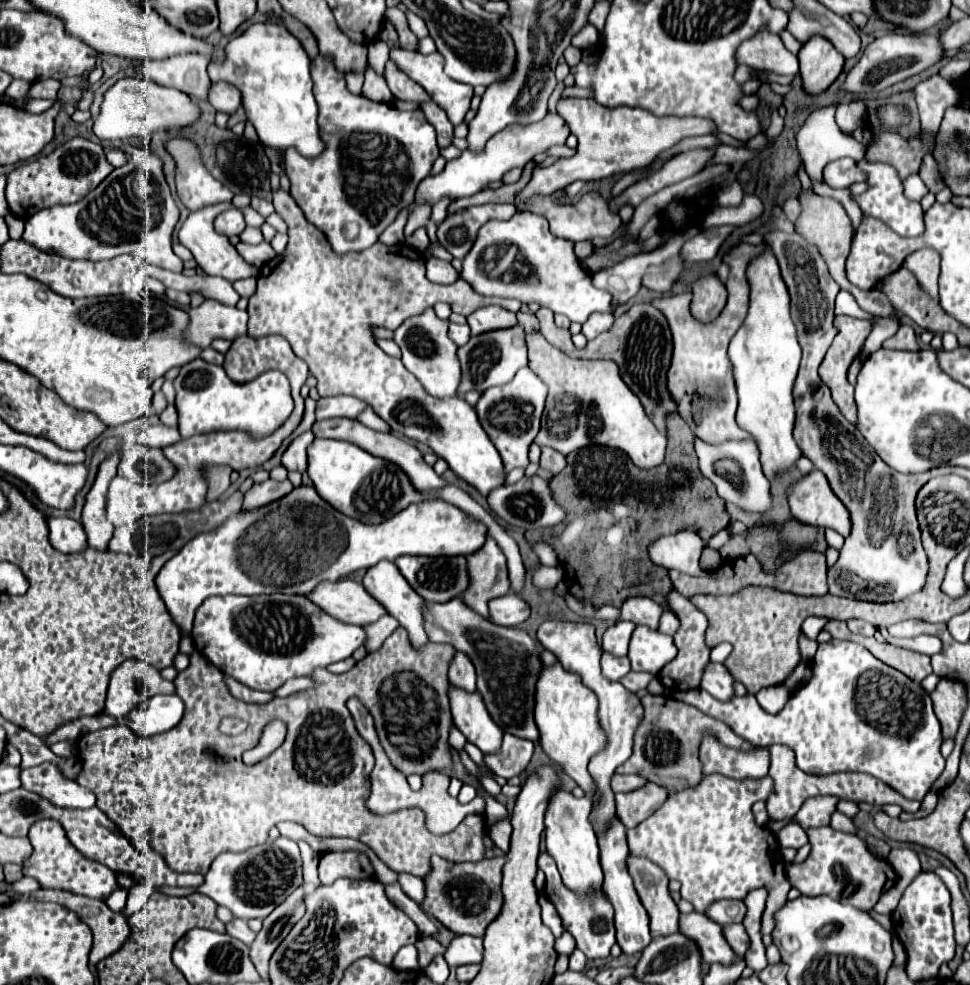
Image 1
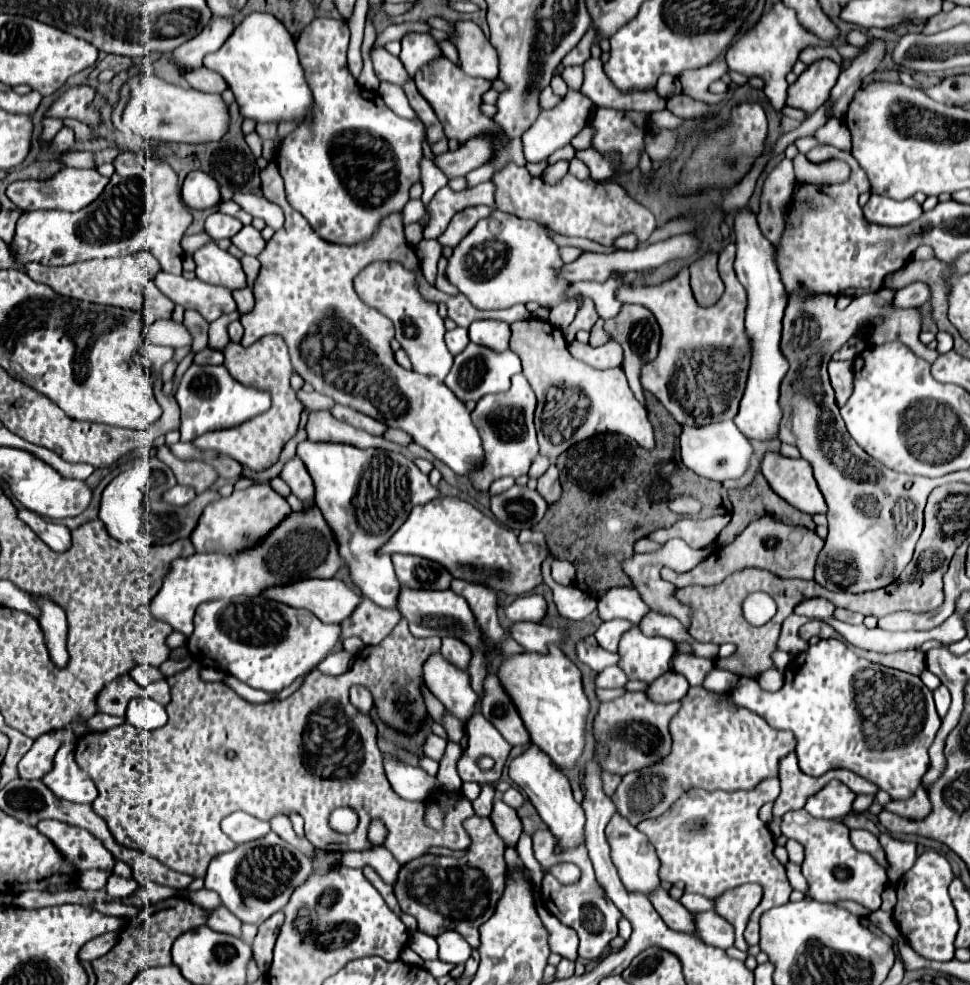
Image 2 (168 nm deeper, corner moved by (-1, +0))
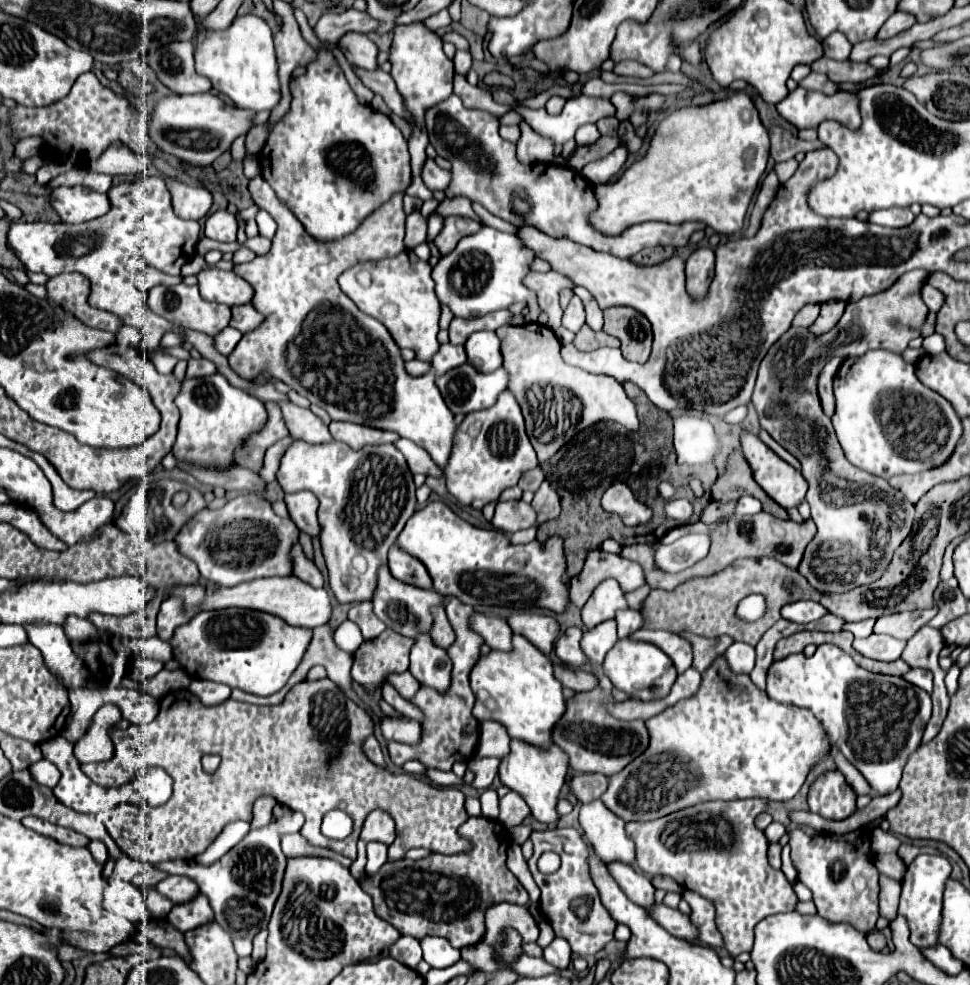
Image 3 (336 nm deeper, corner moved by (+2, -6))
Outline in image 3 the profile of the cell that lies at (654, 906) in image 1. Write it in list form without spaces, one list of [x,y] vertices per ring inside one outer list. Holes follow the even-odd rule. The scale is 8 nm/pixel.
[[[601,800],[581,804],[579,824],[595,854],[603,862],[623,860],[627,864],[635,864],[635,846],[625,834],[625,822],[611,814],[609,808],[601,804]]]

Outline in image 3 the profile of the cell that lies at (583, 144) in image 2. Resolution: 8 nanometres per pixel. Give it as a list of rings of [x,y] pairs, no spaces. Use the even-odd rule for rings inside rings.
[[[585,124],[579,128],[579,132],[575,132],[575,140],[579,146],[583,144],[593,144],[599,138],[599,130],[595,124]]]

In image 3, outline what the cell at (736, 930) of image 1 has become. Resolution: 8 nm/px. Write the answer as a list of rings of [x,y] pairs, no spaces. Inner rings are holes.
[[[655,902],[653,906],[645,908],[645,912],[651,920],[655,920],[659,926],[663,926],[671,936],[683,938],[683,940],[697,938],[697,930],[691,924],[689,916],[683,916],[679,910],[673,910],[673,908],[665,906],[663,902]]]

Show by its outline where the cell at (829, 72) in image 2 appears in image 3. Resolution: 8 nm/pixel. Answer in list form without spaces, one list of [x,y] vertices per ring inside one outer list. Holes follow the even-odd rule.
[[[797,88],[777,104],[777,112],[797,130],[817,128],[823,120],[839,120],[851,130],[857,130],[861,124],[859,100],[855,94],[827,96],[823,92],[807,92],[805,88]]]

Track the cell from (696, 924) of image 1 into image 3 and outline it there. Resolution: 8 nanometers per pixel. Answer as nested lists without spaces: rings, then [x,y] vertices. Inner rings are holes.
[[[613,860],[613,862],[605,864],[605,866],[607,866],[611,878],[617,882],[617,886],[625,892],[625,896],[631,902],[635,902],[635,904],[639,904],[643,908],[653,904],[655,888],[651,886],[649,876],[645,876],[645,874],[637,872],[633,866],[629,866],[625,862],[617,862],[617,860]]]

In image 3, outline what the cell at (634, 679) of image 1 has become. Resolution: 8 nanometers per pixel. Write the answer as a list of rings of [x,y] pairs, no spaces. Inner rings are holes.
[[[553,664],[555,676],[563,682],[563,694],[566,699],[571,698],[575,692],[593,690],[597,686],[597,680],[593,674],[583,672],[581,668],[569,668],[563,664]]]

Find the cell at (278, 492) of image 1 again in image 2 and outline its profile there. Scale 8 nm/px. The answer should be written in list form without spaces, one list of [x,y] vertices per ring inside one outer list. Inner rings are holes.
[[[254,484],[246,490],[236,490],[228,498],[220,498],[214,504],[208,504],[204,508],[204,514],[194,528],[190,540],[198,552],[228,552],[230,550],[242,550],[254,542],[254,538],[262,538],[274,522],[280,522],[290,514],[290,506],[284,496],[280,496],[276,490],[272,490],[270,484]]]

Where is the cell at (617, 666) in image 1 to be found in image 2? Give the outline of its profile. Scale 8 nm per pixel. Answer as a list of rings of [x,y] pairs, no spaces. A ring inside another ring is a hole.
[[[588,636],[584,642],[580,642],[580,644],[576,646],[576,650],[578,650],[578,658],[580,658],[582,662],[586,662],[586,664],[588,664],[592,670],[596,670],[596,672],[602,672],[602,670],[608,668],[608,666],[616,666],[618,660],[620,660],[618,654],[600,648],[600,646],[596,644],[596,638],[594,638],[594,636]]]

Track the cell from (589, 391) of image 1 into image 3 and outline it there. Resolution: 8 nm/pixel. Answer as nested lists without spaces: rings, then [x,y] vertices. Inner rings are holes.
[[[539,324],[501,326],[495,334],[501,340],[503,368],[509,374],[507,390],[513,392],[521,406],[527,436],[537,452],[539,462],[549,460],[567,440],[571,440],[571,436],[575,436],[575,432],[599,420],[617,420],[627,430],[639,428],[635,404],[627,398],[623,386],[611,376],[587,374],[585,370],[573,366],[569,368],[559,354],[557,336],[549,328]],[[545,388],[551,392],[549,398],[545,396]],[[527,396],[531,396],[531,402]],[[551,402],[557,406],[557,410],[551,410]]]

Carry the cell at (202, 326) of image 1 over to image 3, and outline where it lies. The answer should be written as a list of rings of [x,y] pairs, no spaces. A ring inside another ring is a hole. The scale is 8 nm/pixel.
[[[227,326],[223,332],[219,332],[215,336],[215,350],[219,354],[223,354],[223,356],[229,356],[229,352],[237,346],[239,340],[241,340],[241,332],[231,328],[231,326]]]

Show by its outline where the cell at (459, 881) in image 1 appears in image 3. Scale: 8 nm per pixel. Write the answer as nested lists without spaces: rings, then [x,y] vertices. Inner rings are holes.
[[[469,818],[463,828],[461,834],[469,840],[473,840],[473,850],[465,852],[465,854],[455,854],[455,856],[443,856],[443,854],[429,854],[421,860],[389,860],[383,864],[383,868],[379,868],[379,872],[375,876],[363,876],[361,878],[361,888],[363,892],[367,892],[373,898],[373,908],[375,914],[381,916],[385,922],[389,922],[391,926],[395,926],[401,934],[409,934],[417,940],[421,940],[423,936],[443,936],[449,940],[451,946],[455,948],[465,948],[471,944],[477,944],[485,932],[485,924],[483,924],[483,916],[485,916],[485,908],[491,904],[499,904],[499,902],[515,902],[515,904],[529,904],[529,894],[527,890],[521,886],[521,882],[509,872],[509,868],[505,866],[505,858],[507,858],[507,848],[511,844],[509,832],[507,828],[497,822],[497,820],[489,820],[489,818]]]

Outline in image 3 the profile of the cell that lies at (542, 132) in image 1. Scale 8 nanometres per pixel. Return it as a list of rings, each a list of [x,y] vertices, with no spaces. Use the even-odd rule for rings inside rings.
[[[577,96],[567,100],[563,112],[559,116],[547,114],[543,108],[533,110],[525,106],[517,106],[519,114],[523,114],[525,122],[539,132],[541,136],[553,138],[557,146],[565,144],[569,138],[575,136],[575,130],[583,124],[595,124],[601,118],[615,116],[615,106],[607,98],[591,98],[591,96]]]

